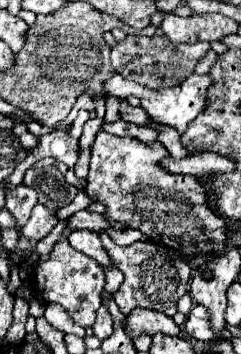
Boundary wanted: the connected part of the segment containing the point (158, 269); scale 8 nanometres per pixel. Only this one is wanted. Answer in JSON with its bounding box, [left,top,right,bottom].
[101,233,191,315]

